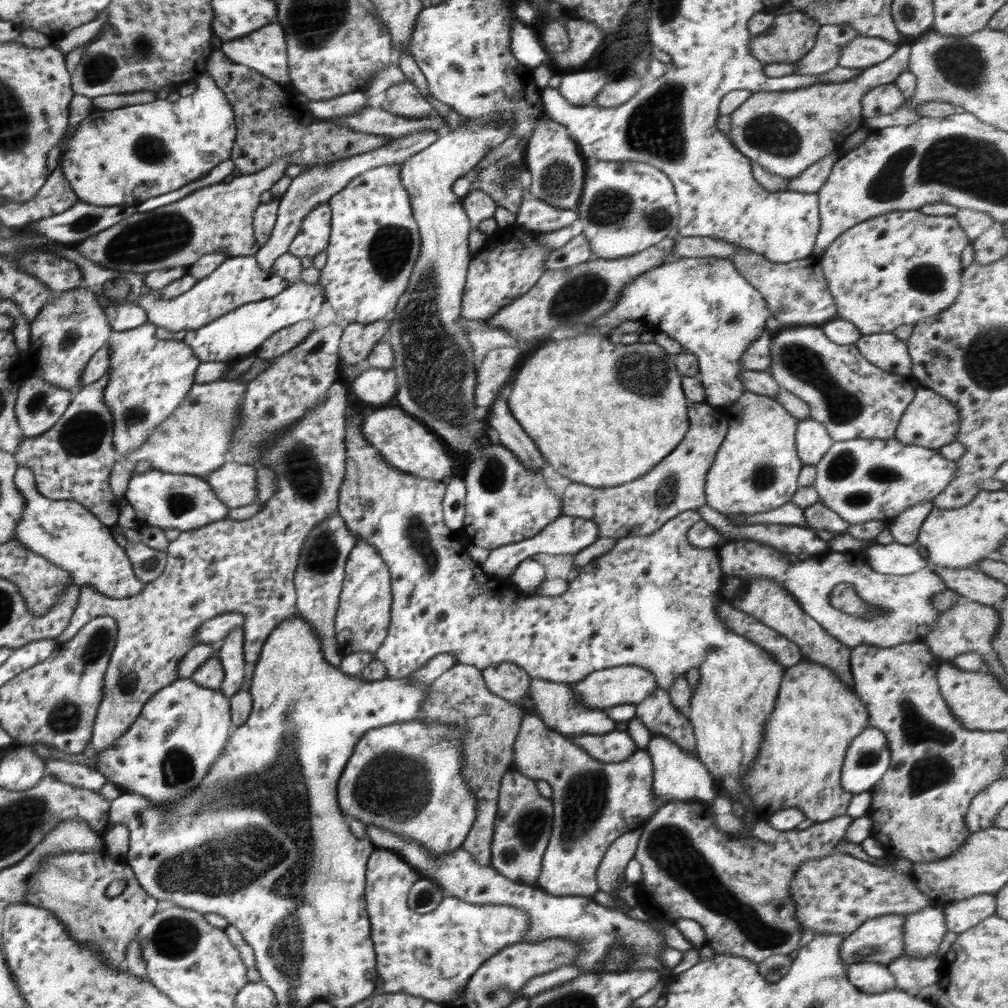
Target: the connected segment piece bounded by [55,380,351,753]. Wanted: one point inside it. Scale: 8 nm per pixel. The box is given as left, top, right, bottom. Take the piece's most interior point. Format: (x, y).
(248, 567)

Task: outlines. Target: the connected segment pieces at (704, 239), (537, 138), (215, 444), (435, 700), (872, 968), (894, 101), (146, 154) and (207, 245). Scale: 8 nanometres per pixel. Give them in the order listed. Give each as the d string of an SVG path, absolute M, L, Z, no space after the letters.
M678 236L675 238L673 254L679 254L684 259L706 256L730 259L740 276L743 276L753 288L756 288L756 291L762 294L771 316L784 326L822 326L838 318L837 306L829 292L820 256L810 254L800 260L775 263L764 255L709 236Z
M552 120L538 123L522 155L526 169L532 174L529 190L534 198L556 208L573 209L578 206L588 166L575 139L564 125Z
M232 379L192 386L180 406L164 422L155 426L145 444L117 459L110 476L115 499L118 500L118 496L126 494L131 471L140 460L148 460L152 469L203 477L220 468L226 462L225 457L233 432L233 418L246 391L246 383Z
M456 664L443 672L429 686L427 697L417 718L425 724L441 722L463 728L463 781L475 792L476 818L461 847L467 850L482 866L491 866L491 842L497 813L499 784L502 775L513 763L513 746L526 709L510 704L488 690L483 672L475 666Z
M861 962L846 968L848 982L862 992L882 993L895 989L894 975L885 964Z
M895 82L876 86L861 98L863 116L864 118L874 118L889 115L898 110L905 101L905 96L898 90Z
M207 73L202 74L196 79L196 92L191 95L180 97L176 102L169 102L166 99L156 99L154 102L146 104L137 104L125 106L116 110L97 110L94 109L84 120L80 122L78 128L68 136L66 146L64 146L64 157L61 157L60 166L64 173L64 178L69 182L72 190L77 194L80 201L92 203L96 206L135 206L147 201L149 198L154 198L156 195L168 194L173 190L178 190L189 182L194 182L196 179L204 178L209 170L212 170L216 165L230 159L232 156L232 146L235 144L236 123L235 112L232 110L231 104L227 101L226 95L215 84L215 80Z
M280 157L270 166L256 171L254 174L246 174L234 177L230 182L205 186L200 190L188 194L179 201L151 210L149 213L135 212L131 217L122 220L111 229L95 234L86 241L79 242L72 247L88 260L98 266L114 270L115 272L147 273L166 270L183 266L189 268L199 261L204 254L224 253L228 257L256 256L259 244L255 241L253 231L253 216L260 206L261 194L283 177L283 172L291 164L290 157Z

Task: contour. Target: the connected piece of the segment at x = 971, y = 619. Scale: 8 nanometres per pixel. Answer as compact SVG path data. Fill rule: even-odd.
M961 596L959 602L952 608L939 613L936 625L924 640L924 644L932 654L944 662L951 662L953 658L965 652L976 652L982 656L993 648L992 641L998 629L1000 629L1000 617L996 607L986 606Z

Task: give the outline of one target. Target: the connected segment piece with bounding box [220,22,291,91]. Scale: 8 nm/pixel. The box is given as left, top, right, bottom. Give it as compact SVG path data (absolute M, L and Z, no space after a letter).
M275 22L244 37L222 43L220 51L227 63L250 66L291 91L286 38L280 24Z

